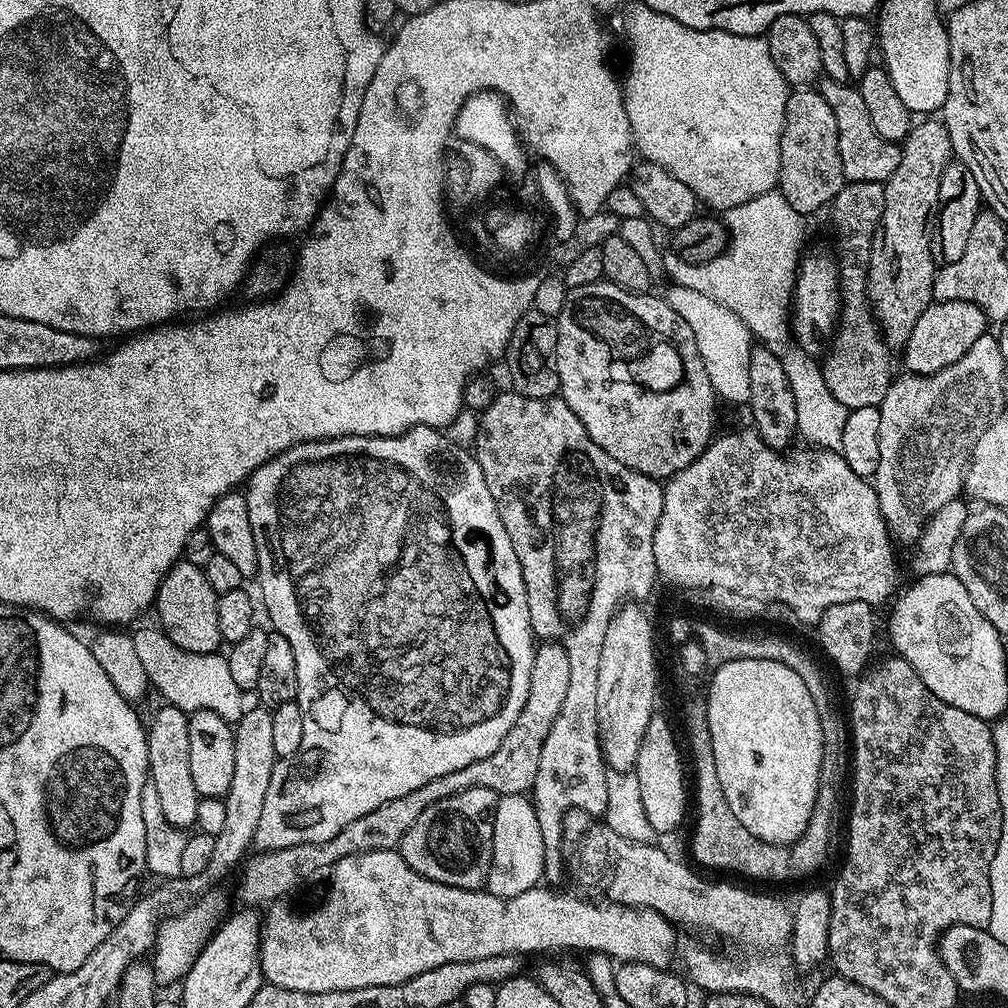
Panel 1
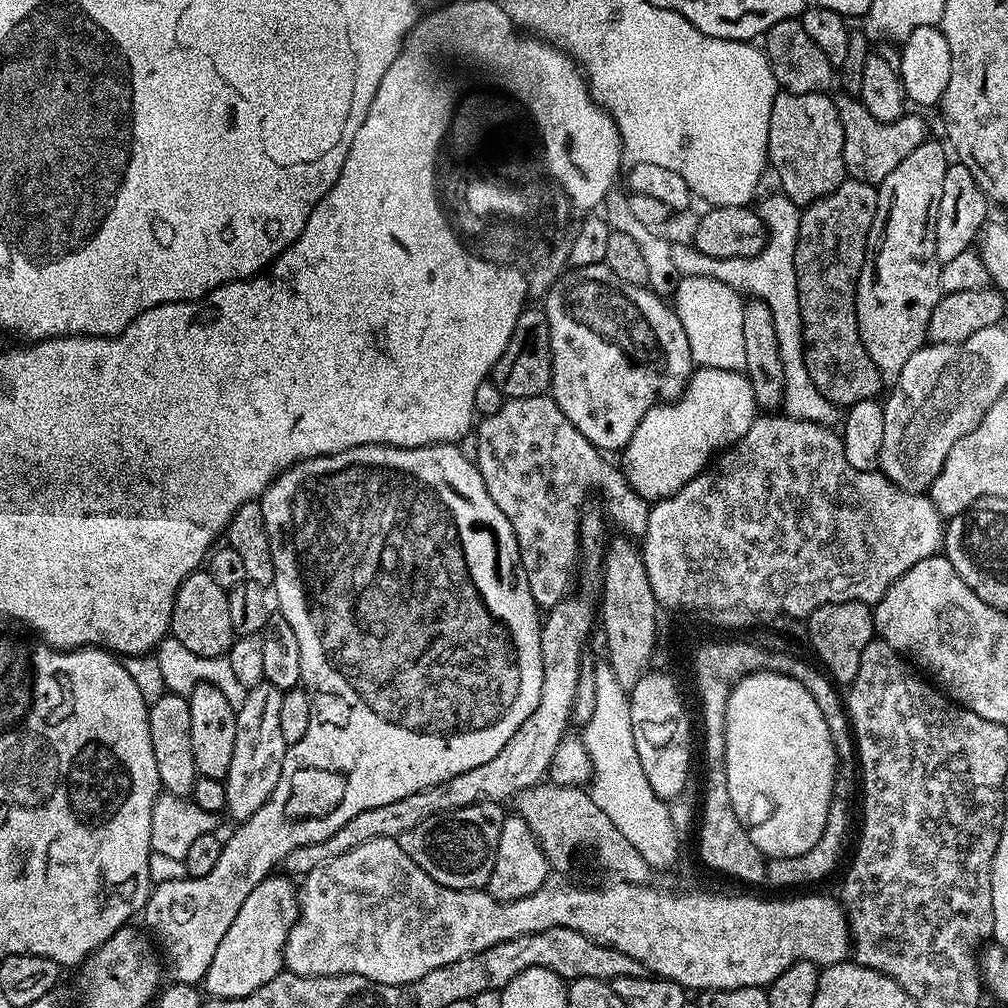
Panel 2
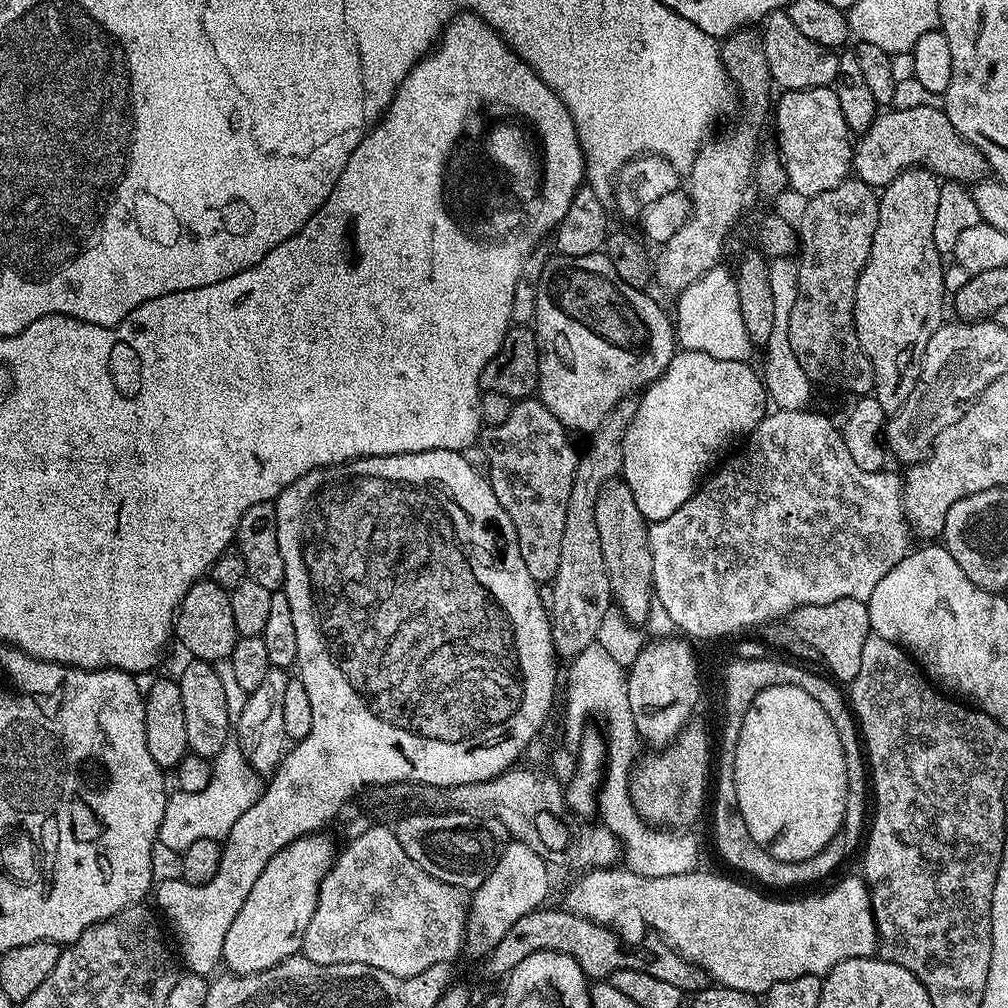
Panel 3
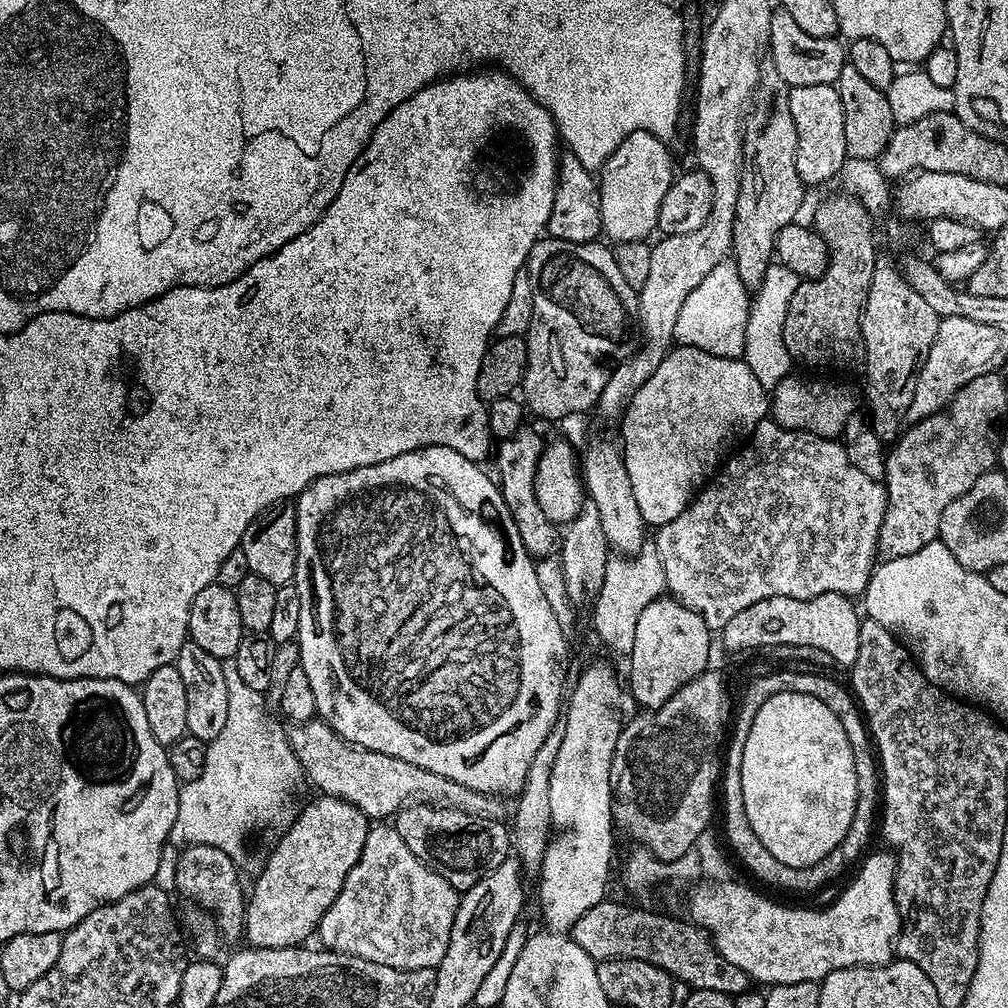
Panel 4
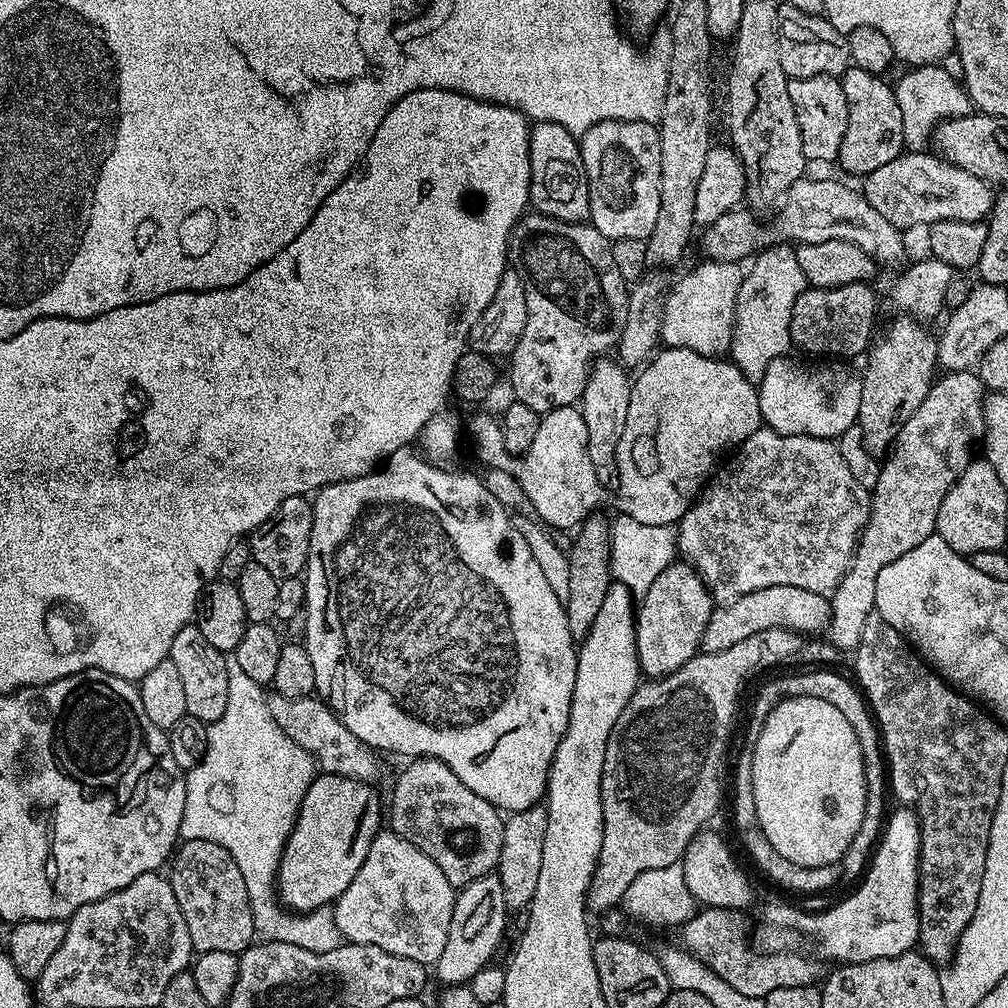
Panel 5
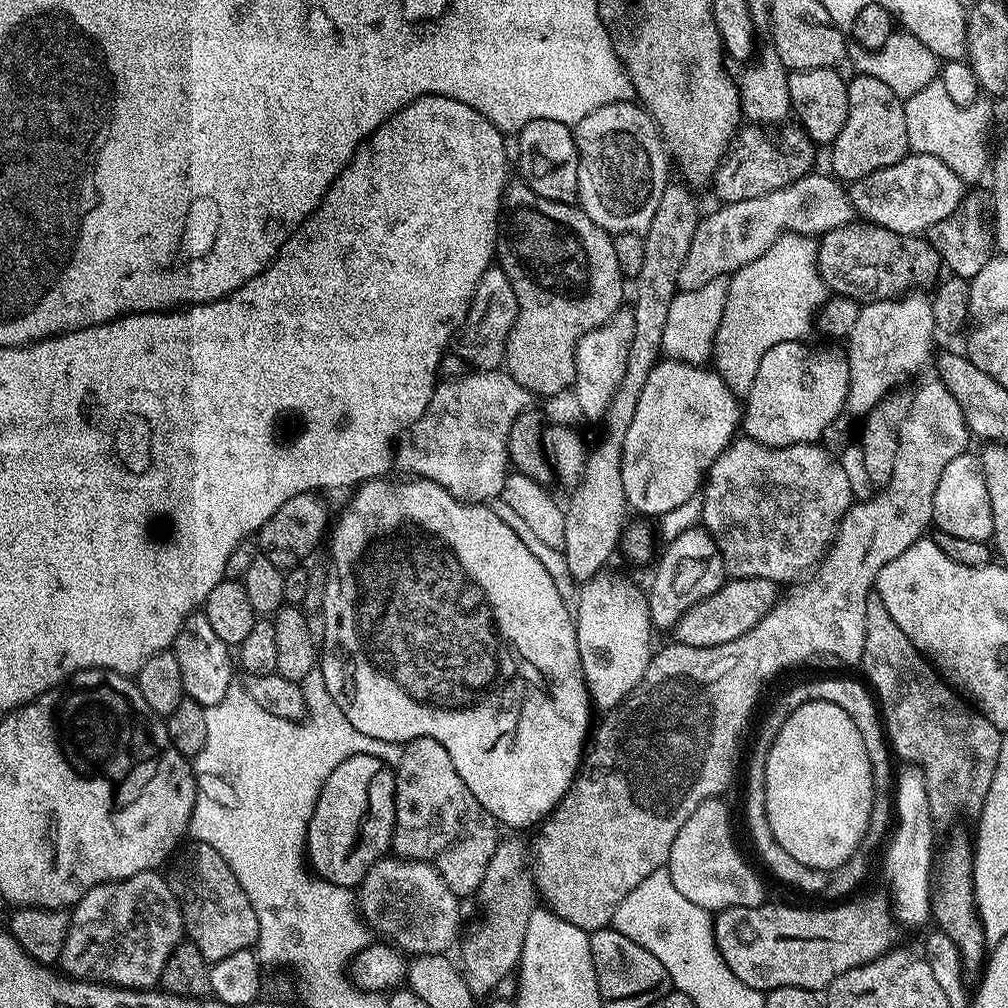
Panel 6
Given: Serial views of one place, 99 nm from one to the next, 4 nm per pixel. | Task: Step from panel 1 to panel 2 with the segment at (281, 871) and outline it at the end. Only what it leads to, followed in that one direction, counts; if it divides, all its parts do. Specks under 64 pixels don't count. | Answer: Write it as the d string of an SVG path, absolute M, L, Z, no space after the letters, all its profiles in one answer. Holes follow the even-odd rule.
M569 594L562 602L547 609L540 625L542 698L538 698L534 714L530 714L530 718L526 718L526 722L518 726L514 738L510 738L510 742L506 742L506 746L502 746L502 750L498 750L498 754L494 754L490 762L482 762L482 766L474 766L474 770L454 774L454 778L438 786L406 794L406 798L398 798L398 802L389 802L387 806L374 806L374 810L362 810L362 814L354 814L354 818L350 818L346 826L334 830L330 838L295 848L284 859L283 871L293 877L302 878L310 870L338 858L338 854L346 854L346 850L354 850L354 846L362 846L362 842L370 842L370 838L395 840L406 834L406 830L414 830L418 822L426 822L426 818L441 816L443 812L453 812L471 804L511 801L517 793L541 783L548 775L554 750L558 750L565 736L569 735L568 723L573 723L574 720L572 707L582 667L580 659L584 656L584 643L592 632L592 623L595 625L597 620L597 601L588 596Z

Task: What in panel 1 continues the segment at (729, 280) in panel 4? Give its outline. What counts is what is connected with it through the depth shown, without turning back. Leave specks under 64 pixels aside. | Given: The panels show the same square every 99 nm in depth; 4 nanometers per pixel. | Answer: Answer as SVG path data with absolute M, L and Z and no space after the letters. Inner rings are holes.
M672 284L666 293L670 310L690 326L694 333L694 342L698 342L698 354L702 354L702 362L706 365L706 374L710 374L710 382L714 386L717 397L721 401L729 400L732 404L747 405L750 398L750 354L754 347L754 337L747 326L722 302L710 298L710 294L702 294L702 290L690 290L690 286Z

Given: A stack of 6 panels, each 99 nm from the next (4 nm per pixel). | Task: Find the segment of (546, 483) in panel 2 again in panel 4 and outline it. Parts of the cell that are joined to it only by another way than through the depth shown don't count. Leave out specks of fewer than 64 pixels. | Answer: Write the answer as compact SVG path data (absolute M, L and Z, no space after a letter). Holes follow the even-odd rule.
M519 430L513 436L501 439L494 452L494 459L498 466L500 493L510 510L510 518L514 518L514 526L518 526L522 546L526 546L526 550L534 558L551 557L558 548L557 525L546 518L539 509L538 500L535 497L535 472L545 445L545 438L540 437L538 433Z

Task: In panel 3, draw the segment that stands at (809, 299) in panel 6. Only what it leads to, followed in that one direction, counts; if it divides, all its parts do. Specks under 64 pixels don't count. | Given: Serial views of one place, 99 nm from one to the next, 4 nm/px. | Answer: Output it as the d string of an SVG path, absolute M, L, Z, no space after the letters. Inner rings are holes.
M776 258L769 263L768 269L770 270L770 290L774 294L774 330L771 331L767 344L762 348L764 352L762 379L767 399L776 408L807 409L814 385L810 378L806 378L806 370L802 370L798 358L794 358L794 349L790 347L788 337L790 310L794 310L794 298L798 298L798 263L792 258Z

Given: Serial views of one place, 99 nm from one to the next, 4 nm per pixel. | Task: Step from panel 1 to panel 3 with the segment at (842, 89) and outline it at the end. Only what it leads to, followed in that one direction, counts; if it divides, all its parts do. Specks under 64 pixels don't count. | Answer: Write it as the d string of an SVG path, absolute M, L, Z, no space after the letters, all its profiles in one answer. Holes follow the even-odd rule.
M916 105L908 109L893 107L891 110L881 111L877 115L876 121L855 141L852 154L852 172L855 179L866 182L872 188L882 190L890 182L894 182L894 178L898 178L898 174L902 174L907 168L917 166L929 168L930 171L936 173L937 177L944 180L961 182L983 181L990 172L984 155L973 144L966 142L966 138L962 138L962 134L958 134L958 130L954 130L954 126L950 126L950 118L940 106Z

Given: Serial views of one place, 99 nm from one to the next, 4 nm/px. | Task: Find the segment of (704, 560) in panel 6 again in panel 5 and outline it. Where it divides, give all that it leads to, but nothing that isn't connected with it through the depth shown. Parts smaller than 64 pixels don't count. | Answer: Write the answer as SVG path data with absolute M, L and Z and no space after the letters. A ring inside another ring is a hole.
M673 562L669 568L662 570L662 574L654 578L650 590L646 590L636 609L636 645L641 673L648 678L659 678L678 670L678 666L686 666L686 662L690 662L690 658L694 658L701 651L702 634L706 630L706 622L710 622L713 611L712 594L704 584L704 579L691 564Z

